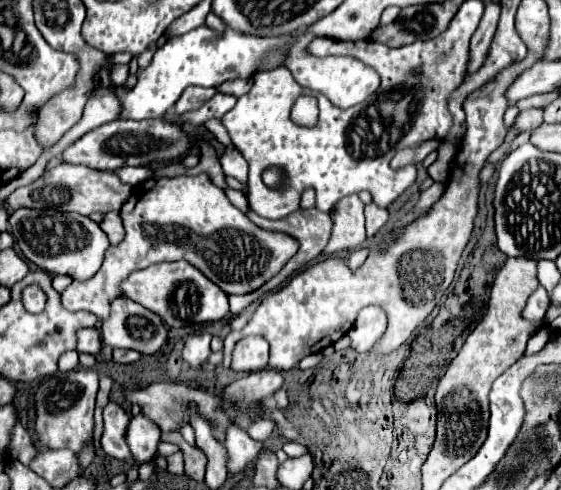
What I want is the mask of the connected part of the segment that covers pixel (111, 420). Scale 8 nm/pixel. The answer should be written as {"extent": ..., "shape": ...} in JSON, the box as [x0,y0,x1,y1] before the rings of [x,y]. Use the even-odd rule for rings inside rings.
{"extent":[101,401,131,461],"shape":[[[109,401],[107,407],[103,409],[103,421],[105,421],[105,431],[101,437],[103,451],[121,461],[131,459],[131,451],[125,441],[125,433],[131,417],[117,403]]]}

